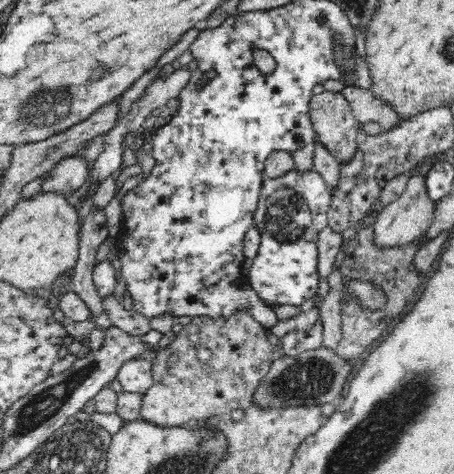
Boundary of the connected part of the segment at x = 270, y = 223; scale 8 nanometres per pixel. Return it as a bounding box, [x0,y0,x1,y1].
[247,168,331,306]

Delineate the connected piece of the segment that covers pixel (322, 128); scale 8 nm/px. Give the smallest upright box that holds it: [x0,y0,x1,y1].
[309,92,361,164]

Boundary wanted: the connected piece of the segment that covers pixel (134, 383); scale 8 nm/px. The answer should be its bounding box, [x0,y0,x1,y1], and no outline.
[117,356,154,394]

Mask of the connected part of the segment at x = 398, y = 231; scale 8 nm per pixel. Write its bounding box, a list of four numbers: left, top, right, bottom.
[370,174,436,247]

